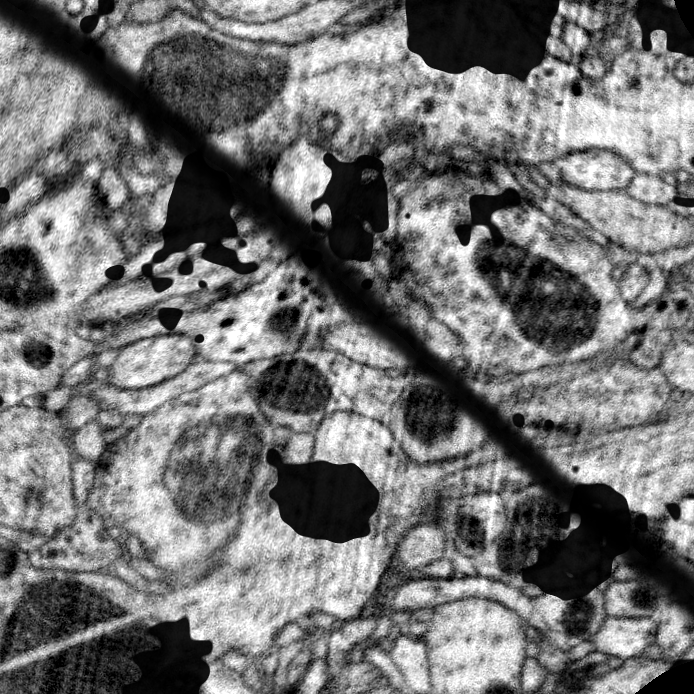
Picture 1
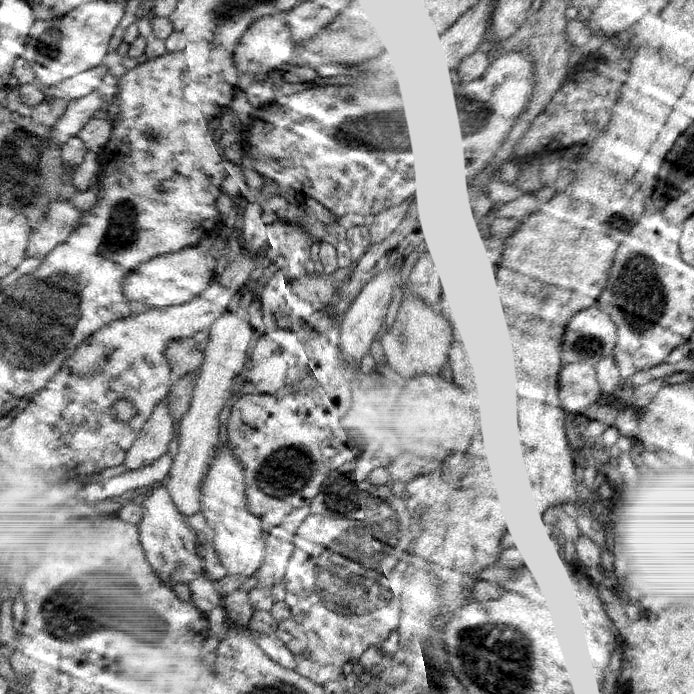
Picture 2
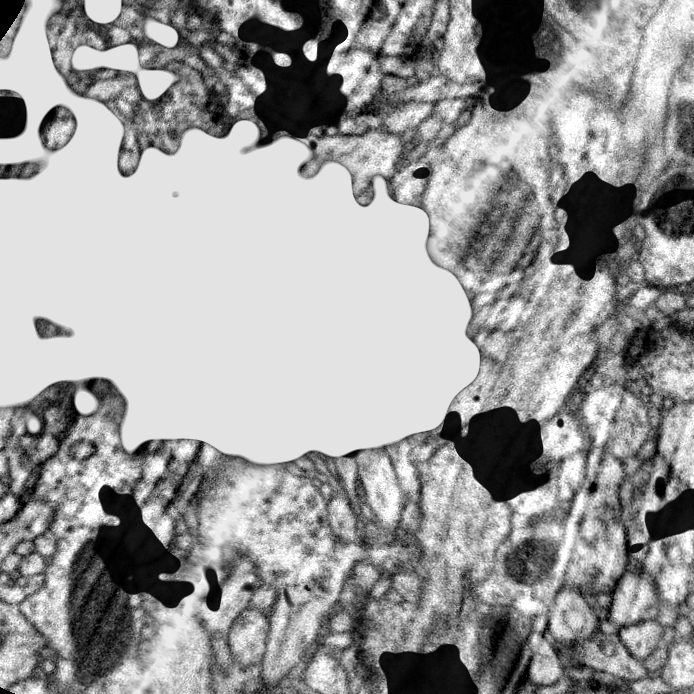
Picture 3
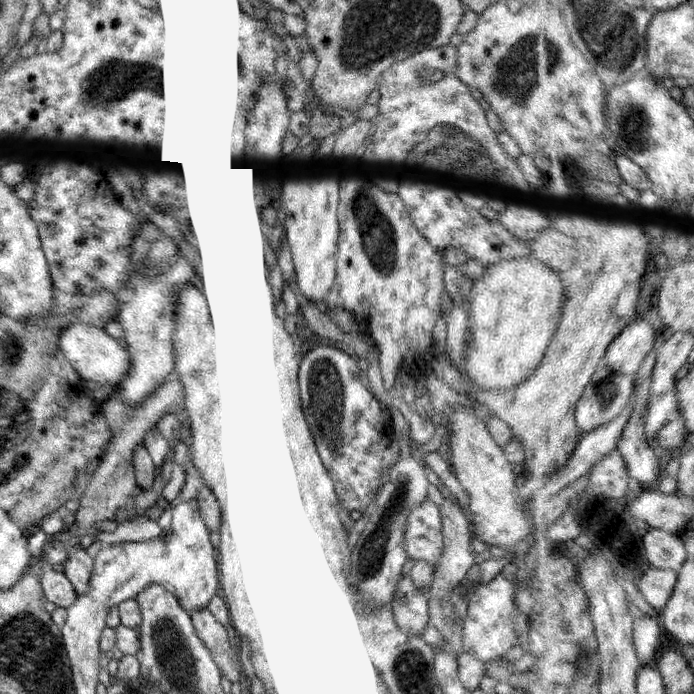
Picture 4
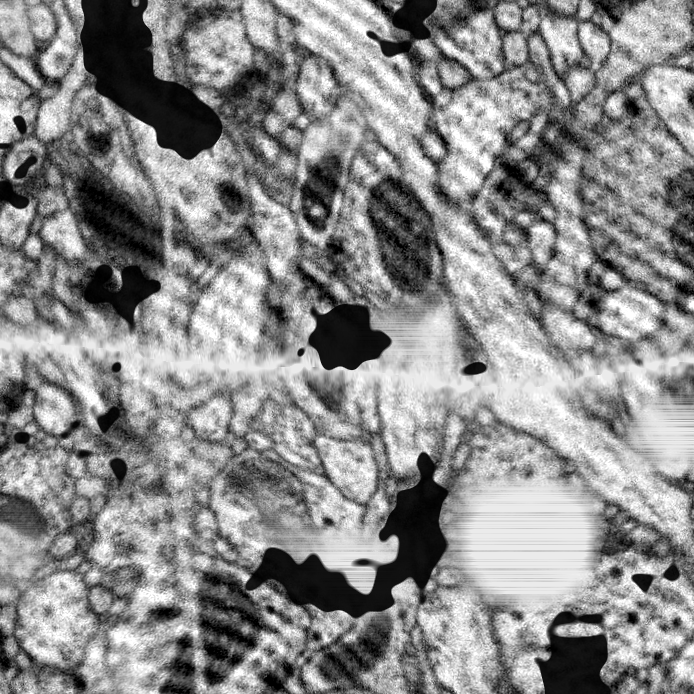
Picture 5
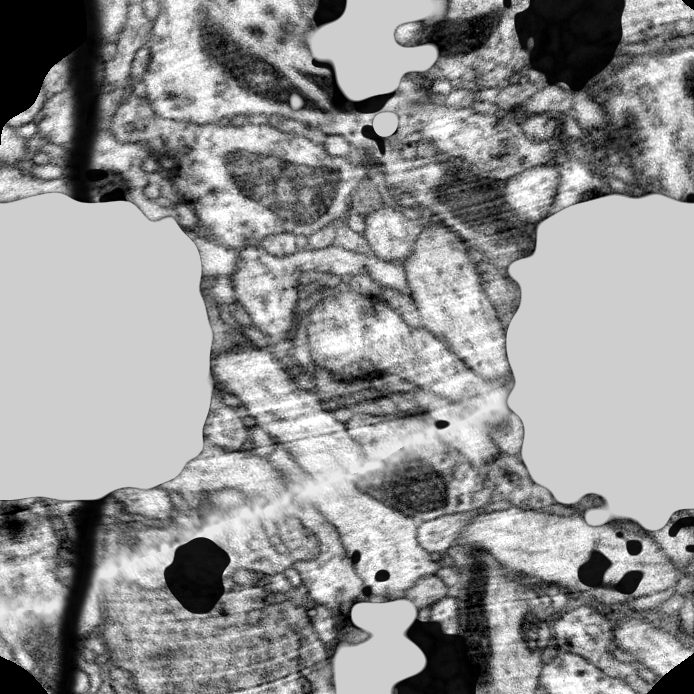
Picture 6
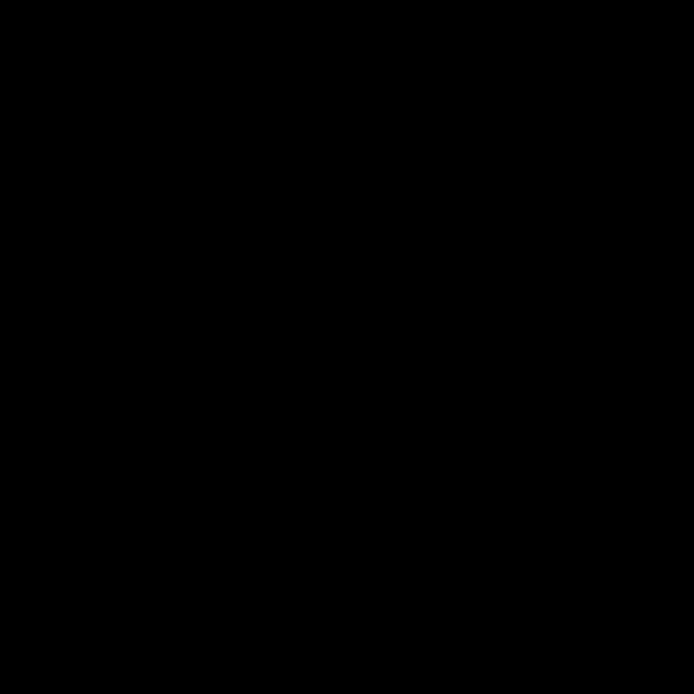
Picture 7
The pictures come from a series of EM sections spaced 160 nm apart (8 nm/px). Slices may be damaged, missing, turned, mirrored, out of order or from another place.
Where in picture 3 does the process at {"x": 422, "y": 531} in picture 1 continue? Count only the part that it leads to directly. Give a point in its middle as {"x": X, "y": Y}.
{"x": 560, "y": 438}

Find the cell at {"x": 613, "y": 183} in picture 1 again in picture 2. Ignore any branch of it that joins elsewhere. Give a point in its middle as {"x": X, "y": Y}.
{"x": 260, "y": 50}

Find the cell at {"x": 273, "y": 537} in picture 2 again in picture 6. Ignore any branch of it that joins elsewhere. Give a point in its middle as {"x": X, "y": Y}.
{"x": 269, "y": 290}

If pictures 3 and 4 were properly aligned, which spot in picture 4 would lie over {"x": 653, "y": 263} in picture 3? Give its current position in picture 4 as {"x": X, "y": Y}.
{"x": 653, "y": 181}

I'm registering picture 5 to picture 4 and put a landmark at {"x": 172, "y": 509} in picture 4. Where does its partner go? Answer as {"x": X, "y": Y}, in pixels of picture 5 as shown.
{"x": 500, "y": 159}

